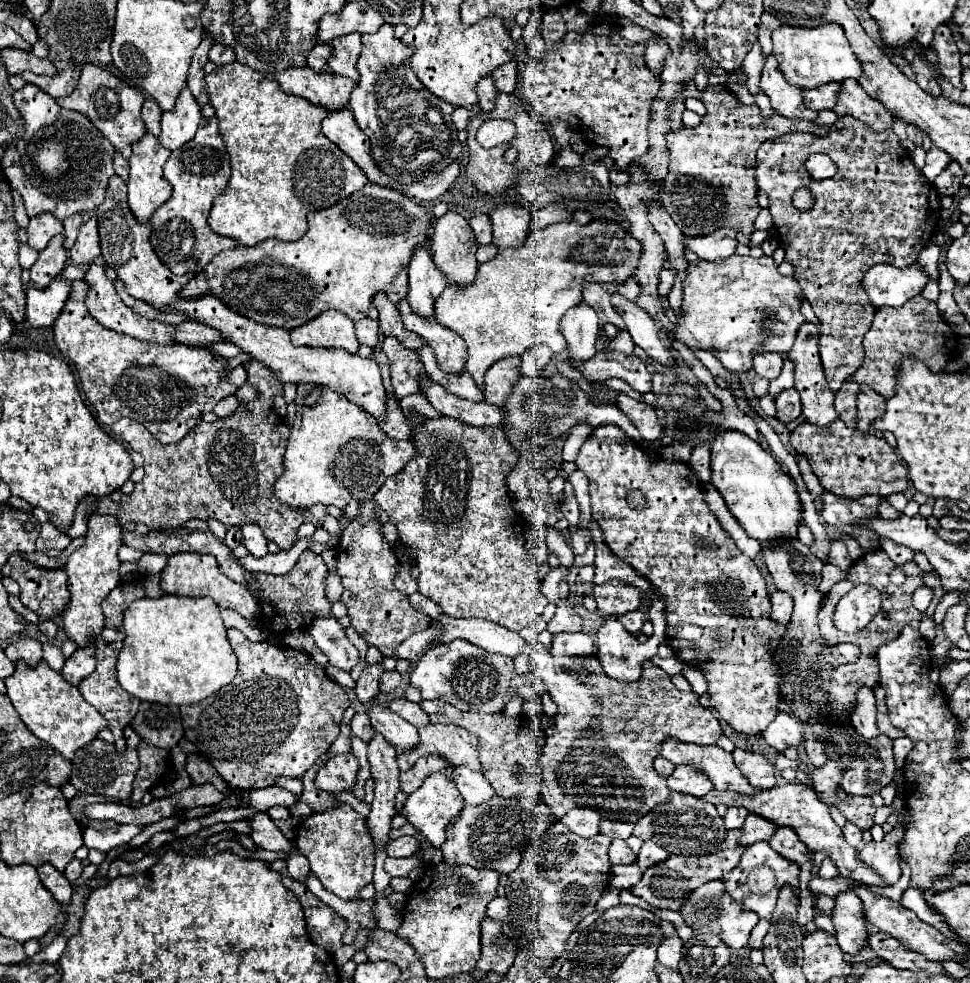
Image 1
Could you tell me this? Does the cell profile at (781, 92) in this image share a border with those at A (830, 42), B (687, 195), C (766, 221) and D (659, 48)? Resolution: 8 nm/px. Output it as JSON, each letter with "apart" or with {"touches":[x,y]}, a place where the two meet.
{"A":{"touches":[783,74]},"B":{"touches":[792,118]},"C":"apart","D":"apart"}

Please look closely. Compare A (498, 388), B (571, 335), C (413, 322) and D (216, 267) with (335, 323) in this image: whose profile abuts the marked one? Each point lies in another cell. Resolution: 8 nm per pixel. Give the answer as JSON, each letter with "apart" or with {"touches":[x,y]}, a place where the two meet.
{"A":"apart","B":"apart","C":"apart","D":{"touches":[324,311]}}

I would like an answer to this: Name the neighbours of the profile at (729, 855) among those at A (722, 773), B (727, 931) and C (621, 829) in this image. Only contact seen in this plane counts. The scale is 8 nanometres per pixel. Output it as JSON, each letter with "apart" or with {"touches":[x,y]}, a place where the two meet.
{"A":"apart","B":{"touches":[704,883]},"C":"apart"}

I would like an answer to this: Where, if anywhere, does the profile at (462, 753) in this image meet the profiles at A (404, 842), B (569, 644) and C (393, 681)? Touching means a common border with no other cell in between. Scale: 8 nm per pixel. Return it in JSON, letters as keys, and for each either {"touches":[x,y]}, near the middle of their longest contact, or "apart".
{"A":"apart","B":"apart","C":"apart"}

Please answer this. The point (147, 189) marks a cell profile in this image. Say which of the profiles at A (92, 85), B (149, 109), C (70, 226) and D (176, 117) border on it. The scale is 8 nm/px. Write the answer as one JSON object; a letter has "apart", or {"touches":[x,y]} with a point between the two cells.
{"A":{"touches":[133,142]},"B":{"touches":[152,133]},"C":"apart","D":{"touches":[162,145]}}

